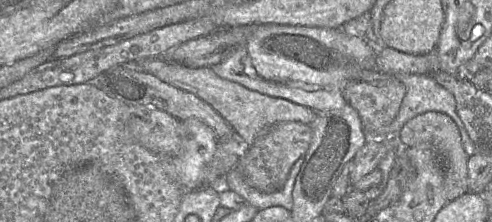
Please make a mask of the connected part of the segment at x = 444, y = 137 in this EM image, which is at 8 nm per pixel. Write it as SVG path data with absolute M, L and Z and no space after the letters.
M429 111L417 115L405 123L399 133L399 138L401 144L405 147L430 143L436 149L444 171L444 192L449 202L467 193L467 163L470 156L463 147L456 123L448 115L438 111Z

